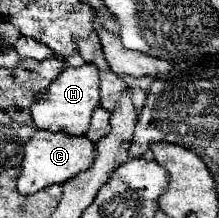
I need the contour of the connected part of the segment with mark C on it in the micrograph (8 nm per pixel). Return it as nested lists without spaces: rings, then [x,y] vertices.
[[[38,129],[36,135],[26,143],[22,173],[18,177],[18,191],[24,195],[32,195],[52,183],[64,183],[80,171],[90,169],[94,163],[94,145],[86,135],[70,137],[68,133],[50,133],[46,129]]]

